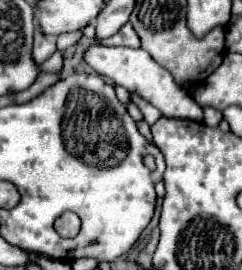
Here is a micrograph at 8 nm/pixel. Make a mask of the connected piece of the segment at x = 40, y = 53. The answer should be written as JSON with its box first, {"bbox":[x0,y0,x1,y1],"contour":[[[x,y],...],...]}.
{"bbox":[33,27,57,65],"contour":[[[35,27],[35,45],[33,45],[33,59],[35,59],[35,63],[41,65],[55,51],[57,51],[55,39],[49,39],[45,33],[41,33],[39,27]]]}

